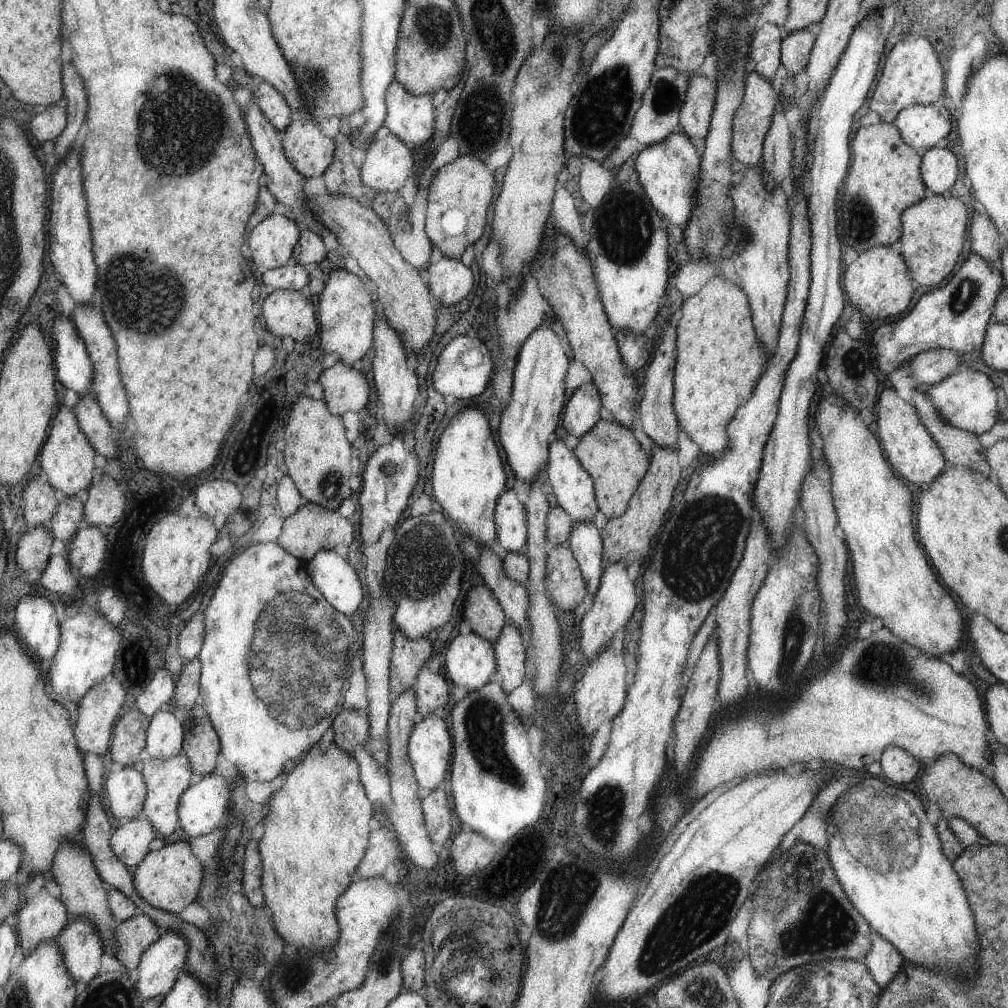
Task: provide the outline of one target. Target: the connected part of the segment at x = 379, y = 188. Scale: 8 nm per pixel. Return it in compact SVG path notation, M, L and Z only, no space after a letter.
M392 132L374 140L366 150L362 164L362 184L376 192L394 192L406 184L409 176L416 175L415 149L404 144Z

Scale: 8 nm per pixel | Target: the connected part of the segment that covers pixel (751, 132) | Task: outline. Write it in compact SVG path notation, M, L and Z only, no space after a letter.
M755 70L749 71L744 83L744 100L740 108L736 110L735 133L732 138L732 156L747 167L762 165L764 141L767 140L768 130L772 126L772 117L775 116L778 96L772 90L772 86L764 80L763 75Z

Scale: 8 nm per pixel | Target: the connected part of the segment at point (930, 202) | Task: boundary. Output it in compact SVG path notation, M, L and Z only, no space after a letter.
M934 195L917 202L902 214L903 236L894 246L900 246L900 254L906 260L908 272L916 279L918 286L940 286L942 280L952 274L960 262L960 254L969 234L968 212L962 198Z

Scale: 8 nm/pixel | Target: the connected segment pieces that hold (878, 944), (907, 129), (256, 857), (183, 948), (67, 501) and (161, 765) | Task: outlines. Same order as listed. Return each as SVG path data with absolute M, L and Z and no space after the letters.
M876 932L872 933L872 948L863 962L867 964L880 987L886 988L896 978L896 974L903 969L905 960L888 939Z
M914 104L907 106L893 123L906 142L922 156L943 138L953 136L953 115L955 111L950 105Z
M250 838L244 857L244 864L242 864L243 893L252 906L260 908L266 905L266 896L262 888L263 858L259 851L258 840Z
M166 930L143 954L135 973L136 990L145 999L164 997L187 968L188 942L182 934Z
M76 495L66 496L58 504L56 514L50 518L45 528L52 532L56 540L62 540L67 544L74 541L74 536L78 534L84 519L82 500L78 500Z
M183 752L168 759L150 758L144 761L141 773L147 788L141 816L152 823L160 836L166 838L176 830L179 815L176 814L178 800L196 779L191 761Z

